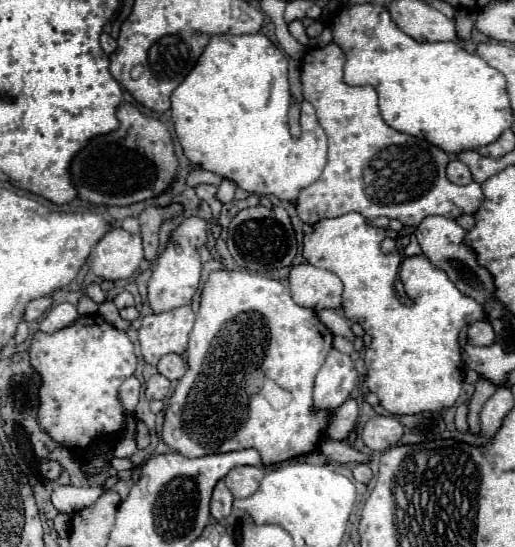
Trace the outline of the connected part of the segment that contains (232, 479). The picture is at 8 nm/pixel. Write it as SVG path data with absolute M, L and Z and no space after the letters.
M235 467L227 473L225 483L233 497L249 497L259 487L259 481L265 477L267 469L261 467Z

